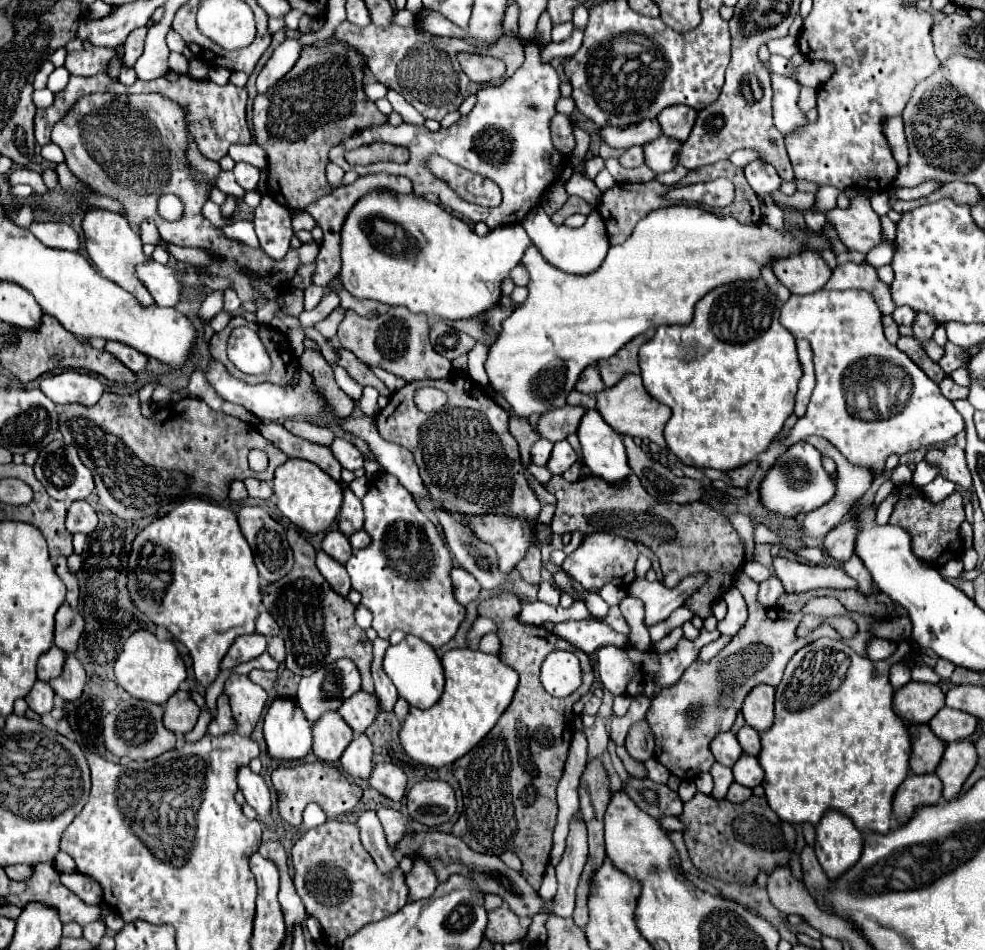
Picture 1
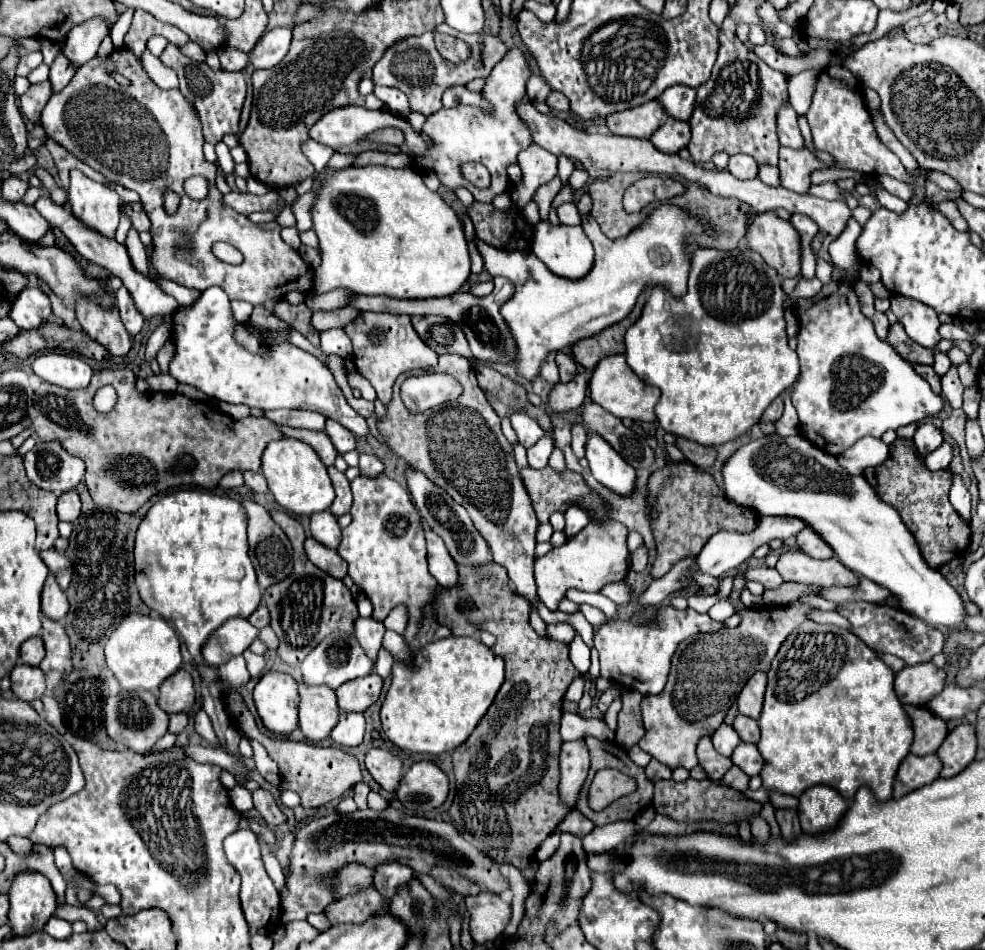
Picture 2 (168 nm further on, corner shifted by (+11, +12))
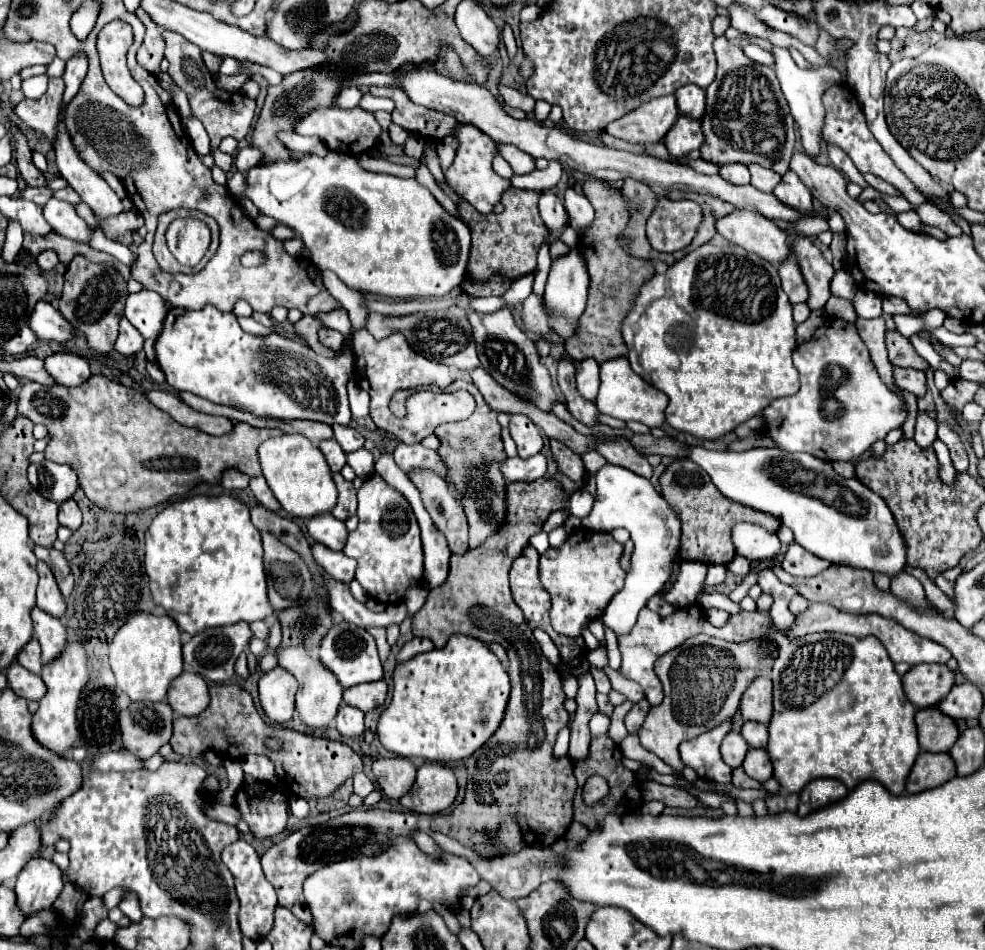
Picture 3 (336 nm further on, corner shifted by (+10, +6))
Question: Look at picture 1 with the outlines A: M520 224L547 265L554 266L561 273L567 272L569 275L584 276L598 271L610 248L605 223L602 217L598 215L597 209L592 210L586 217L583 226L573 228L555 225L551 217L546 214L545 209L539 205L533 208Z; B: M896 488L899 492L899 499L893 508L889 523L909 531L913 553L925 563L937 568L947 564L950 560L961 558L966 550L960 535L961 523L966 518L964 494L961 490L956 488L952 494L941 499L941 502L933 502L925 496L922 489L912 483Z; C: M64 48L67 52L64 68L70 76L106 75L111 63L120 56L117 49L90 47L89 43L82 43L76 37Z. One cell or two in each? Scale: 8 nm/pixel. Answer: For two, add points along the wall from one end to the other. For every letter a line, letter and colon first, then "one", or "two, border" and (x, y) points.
A: one
B: one
C: one

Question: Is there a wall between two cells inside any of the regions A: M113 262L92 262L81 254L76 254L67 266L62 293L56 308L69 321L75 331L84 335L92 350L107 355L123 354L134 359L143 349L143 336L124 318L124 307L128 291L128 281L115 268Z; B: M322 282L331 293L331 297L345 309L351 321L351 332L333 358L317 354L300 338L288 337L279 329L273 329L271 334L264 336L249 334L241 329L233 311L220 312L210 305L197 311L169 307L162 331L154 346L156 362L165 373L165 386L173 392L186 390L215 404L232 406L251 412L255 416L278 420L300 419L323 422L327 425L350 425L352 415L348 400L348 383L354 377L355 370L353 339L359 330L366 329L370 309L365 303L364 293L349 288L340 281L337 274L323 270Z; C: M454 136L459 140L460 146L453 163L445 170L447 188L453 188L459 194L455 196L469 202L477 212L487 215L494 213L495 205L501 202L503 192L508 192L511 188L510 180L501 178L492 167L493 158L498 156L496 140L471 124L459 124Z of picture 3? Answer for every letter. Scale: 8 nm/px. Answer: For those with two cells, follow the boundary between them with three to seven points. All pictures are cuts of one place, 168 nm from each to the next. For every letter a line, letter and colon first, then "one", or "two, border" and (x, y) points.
A: two, border (123, 317), (119, 320), (119, 329), (113, 347), (114, 351)
B: one
C: one

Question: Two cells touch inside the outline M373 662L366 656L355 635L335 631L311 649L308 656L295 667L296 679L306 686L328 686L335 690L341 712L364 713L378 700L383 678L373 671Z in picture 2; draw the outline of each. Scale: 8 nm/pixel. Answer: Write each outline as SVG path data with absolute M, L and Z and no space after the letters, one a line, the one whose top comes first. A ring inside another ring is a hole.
M335 631L326 636L322 642L311 649L308 656L295 667L296 679L306 686L328 686L331 690L337 690L338 686L354 680L363 678L373 671L373 662L366 656L362 645L355 635L349 635L342 631Z
M372 671L363 678L354 678L338 686L335 695L340 711L364 713L375 705L381 694L382 685L383 678L376 671Z

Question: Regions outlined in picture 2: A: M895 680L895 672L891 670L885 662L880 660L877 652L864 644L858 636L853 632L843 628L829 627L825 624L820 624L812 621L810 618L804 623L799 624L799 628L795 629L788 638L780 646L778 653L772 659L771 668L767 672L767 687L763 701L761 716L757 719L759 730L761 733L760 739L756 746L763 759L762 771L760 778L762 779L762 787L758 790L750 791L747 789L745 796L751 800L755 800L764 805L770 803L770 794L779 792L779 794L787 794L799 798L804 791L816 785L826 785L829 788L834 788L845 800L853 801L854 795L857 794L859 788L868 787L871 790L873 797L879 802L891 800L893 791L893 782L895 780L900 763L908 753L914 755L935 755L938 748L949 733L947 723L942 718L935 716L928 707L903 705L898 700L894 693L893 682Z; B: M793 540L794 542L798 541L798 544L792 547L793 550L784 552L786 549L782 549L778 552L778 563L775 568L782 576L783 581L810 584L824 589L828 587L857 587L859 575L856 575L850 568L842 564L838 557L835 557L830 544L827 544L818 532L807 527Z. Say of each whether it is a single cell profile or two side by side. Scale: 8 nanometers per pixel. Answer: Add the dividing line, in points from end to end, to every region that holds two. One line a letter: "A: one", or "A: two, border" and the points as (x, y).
A: two, border (903, 705), (903, 710), (909, 718), (912, 728), (910, 752)
B: two, border (794, 547), (814, 558), (834, 557)

